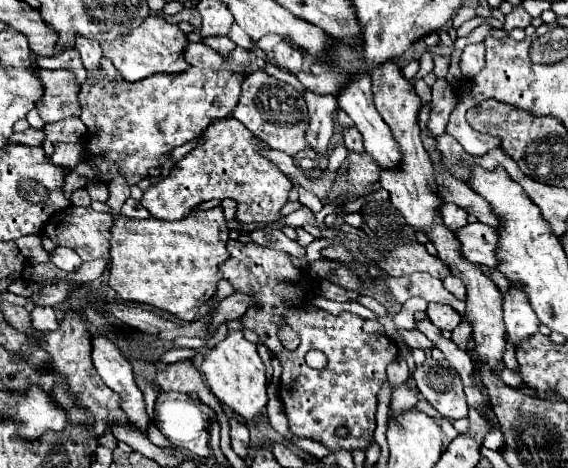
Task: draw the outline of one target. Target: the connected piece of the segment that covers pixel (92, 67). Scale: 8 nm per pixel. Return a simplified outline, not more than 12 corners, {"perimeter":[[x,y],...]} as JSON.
{"perimeter":[[78,37],[76,49],[88,73],[100,71],[98,41]]}

